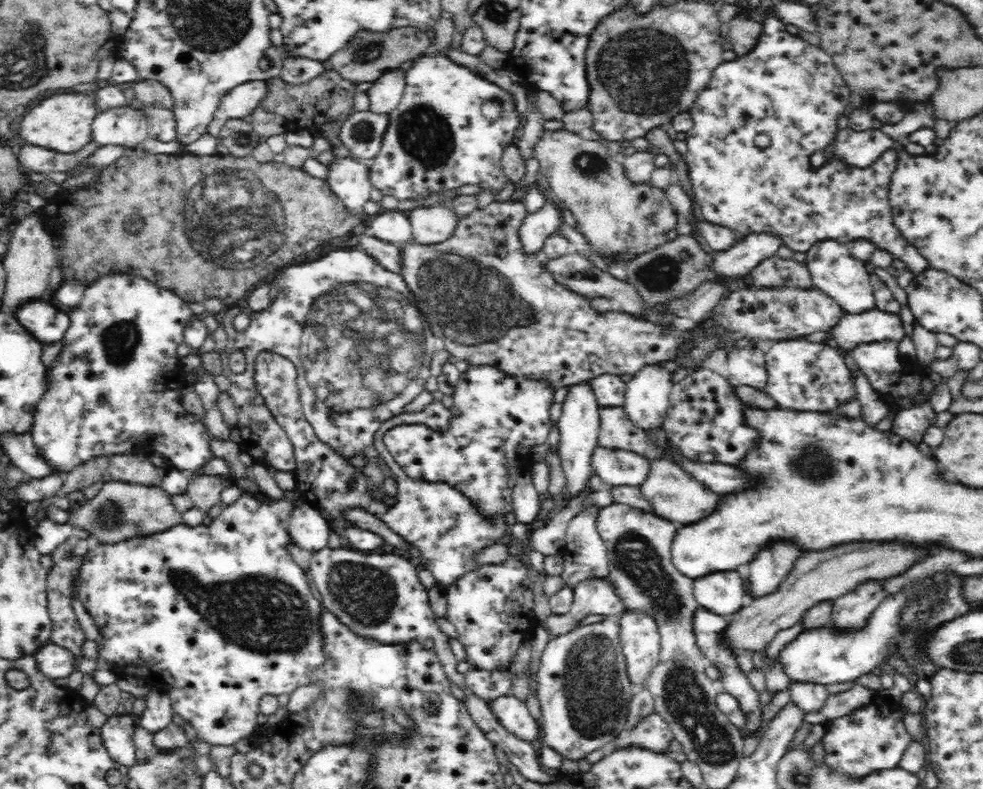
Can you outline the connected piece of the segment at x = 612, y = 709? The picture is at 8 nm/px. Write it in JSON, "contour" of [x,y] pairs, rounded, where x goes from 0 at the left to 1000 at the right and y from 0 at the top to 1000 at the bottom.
{"contour":[[[615,782],[602,791],[586,791],[580,798],[562,805],[549,826],[545,862],[550,901],[550,935],[552,943],[568,954],[572,965],[588,968],[598,956],[610,951],[614,943],[623,940],[635,924],[641,921],[638,905],[644,885],[641,876],[642,861],[630,810],[630,793],[625,786]]]}

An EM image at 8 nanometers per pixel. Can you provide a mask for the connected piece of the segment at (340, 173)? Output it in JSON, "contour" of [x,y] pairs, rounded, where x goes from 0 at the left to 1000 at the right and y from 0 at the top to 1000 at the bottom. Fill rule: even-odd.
{"contour":[[[344,198],[336,203],[336,208],[332,210],[332,233],[335,241],[360,270],[370,274],[373,280],[373,274],[368,267],[370,257],[377,251],[379,233],[377,229],[376,212],[356,198]]]}

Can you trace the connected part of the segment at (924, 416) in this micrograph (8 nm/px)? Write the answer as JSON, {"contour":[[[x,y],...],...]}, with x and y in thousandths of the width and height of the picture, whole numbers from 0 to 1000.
{"contour":[[[944,512],[931,517],[915,520],[913,532],[907,540],[907,545],[916,551],[936,560],[942,545],[951,537],[952,523]]]}

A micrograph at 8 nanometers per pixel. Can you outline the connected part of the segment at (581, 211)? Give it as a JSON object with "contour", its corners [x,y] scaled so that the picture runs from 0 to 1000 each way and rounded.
{"contour":[[[572,162],[553,163],[542,183],[542,199],[543,203],[547,203],[548,218],[556,226],[560,242],[584,271],[588,280],[588,293],[594,297],[612,324],[630,319],[639,331],[645,323],[680,304],[678,294],[688,286],[689,280],[679,264],[674,241],[665,240],[659,233],[651,233],[651,236],[641,233],[635,226],[630,202],[622,199],[617,189],[606,177],[596,177]]]}

